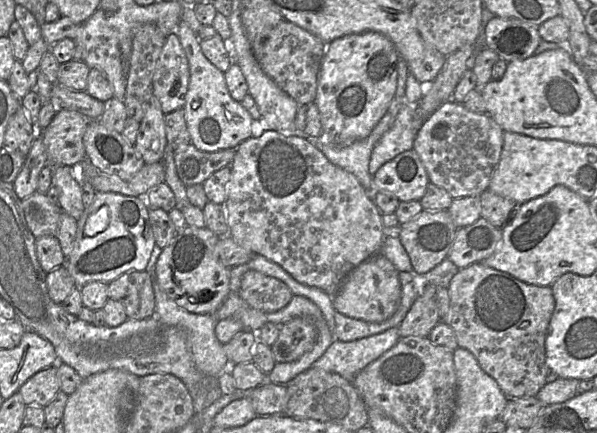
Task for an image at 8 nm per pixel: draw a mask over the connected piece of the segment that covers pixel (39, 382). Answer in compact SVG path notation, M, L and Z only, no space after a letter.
M56 365L44 368L30 377L19 389L26 406L45 407L61 390Z

